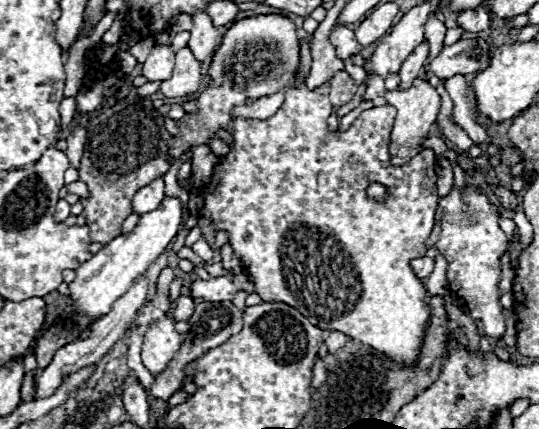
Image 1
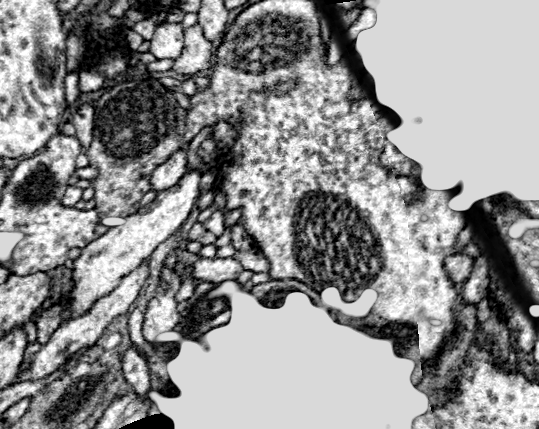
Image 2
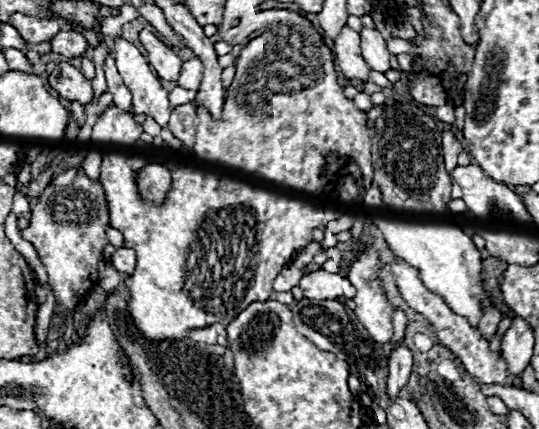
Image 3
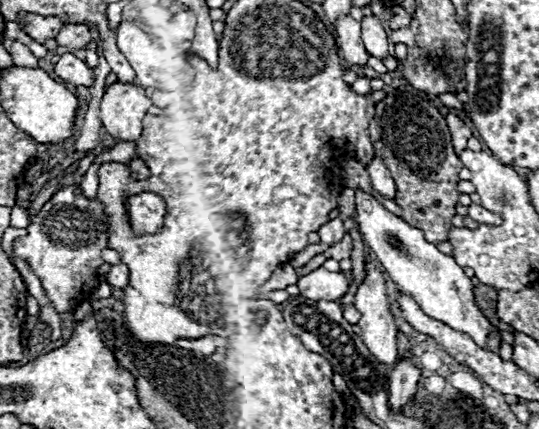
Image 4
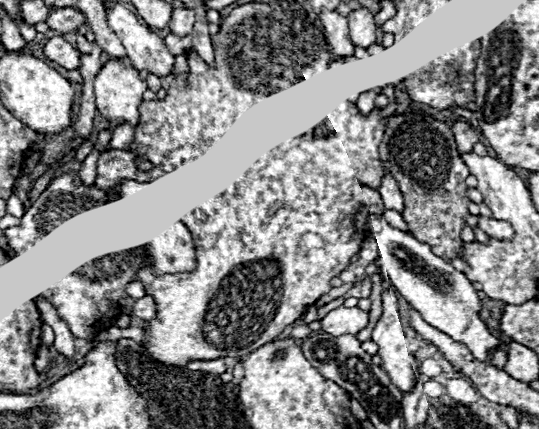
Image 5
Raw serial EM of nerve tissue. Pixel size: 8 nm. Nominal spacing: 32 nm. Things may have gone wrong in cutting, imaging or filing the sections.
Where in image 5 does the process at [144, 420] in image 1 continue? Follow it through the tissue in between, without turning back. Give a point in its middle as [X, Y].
[416, 405]

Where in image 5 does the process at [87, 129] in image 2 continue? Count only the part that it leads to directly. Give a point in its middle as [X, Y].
[466, 138]

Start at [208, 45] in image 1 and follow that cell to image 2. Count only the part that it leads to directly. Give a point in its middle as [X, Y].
[212, 16]

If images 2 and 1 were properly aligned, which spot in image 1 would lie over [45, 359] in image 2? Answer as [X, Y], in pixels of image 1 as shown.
[47, 383]

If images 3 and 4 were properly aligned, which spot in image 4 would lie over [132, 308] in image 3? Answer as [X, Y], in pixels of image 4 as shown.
[123, 319]

